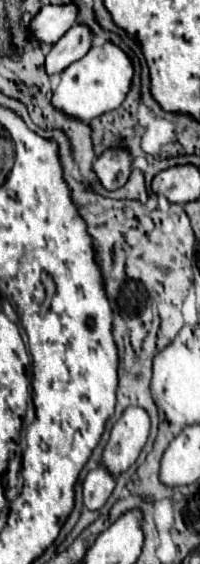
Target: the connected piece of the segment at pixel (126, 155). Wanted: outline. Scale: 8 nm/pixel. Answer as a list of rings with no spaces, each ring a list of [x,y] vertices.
[[[127,147],[107,149],[95,159],[93,169],[105,189],[117,189],[127,183],[131,175],[131,163],[133,163],[133,157]]]

